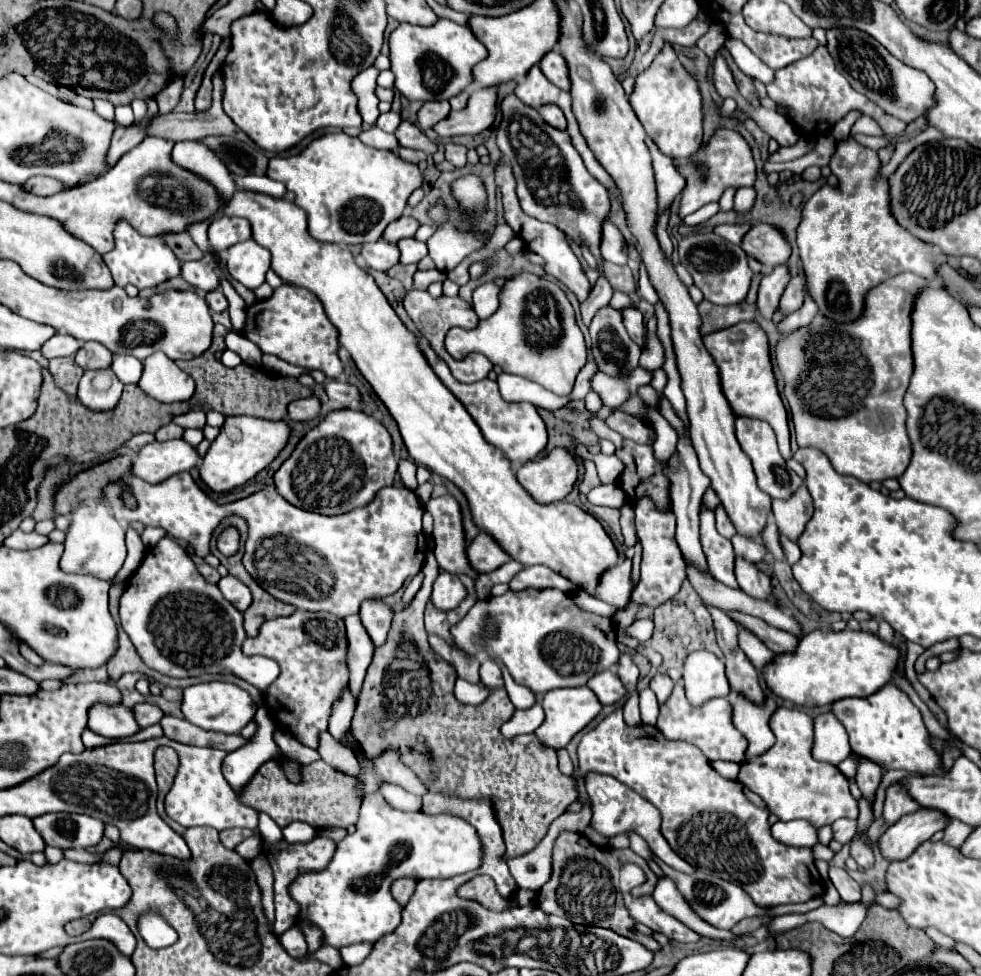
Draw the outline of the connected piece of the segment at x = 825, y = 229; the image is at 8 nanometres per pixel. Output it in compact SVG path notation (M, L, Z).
M848 140L842 144L838 142L838 148L830 160L830 170L838 178L838 186L822 186L804 204L804 210L802 210L802 222L798 226L796 244L800 250L802 268L806 272L806 286L808 286L810 296L816 300L820 312L826 318L832 318L836 322L856 320L864 308L862 306L864 294L876 284L900 272L912 272L932 284L948 288L942 276L938 274L938 266L946 264L948 256L940 250L936 252L934 246L918 240L904 226L898 224L890 208L890 176L882 176L880 168L882 168L882 162L876 150L860 146L854 140Z

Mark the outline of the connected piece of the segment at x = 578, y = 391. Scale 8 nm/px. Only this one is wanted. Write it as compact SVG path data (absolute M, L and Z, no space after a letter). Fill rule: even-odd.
M594 360L588 361L579 372L572 391L570 400L580 400L591 392L590 379L598 371L598 366Z

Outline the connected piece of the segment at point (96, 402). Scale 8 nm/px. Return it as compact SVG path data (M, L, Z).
M110 368L88 370L78 384L78 400L92 412L110 412L120 402L122 386Z

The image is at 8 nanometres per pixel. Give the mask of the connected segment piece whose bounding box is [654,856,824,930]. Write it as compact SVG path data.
M654 856L654 861L666 872L666 876L670 876L670 878L676 882L676 886L678 886L678 890L682 892L682 896L686 898L688 906L690 906L704 922L708 922L710 926L720 928L720 930L732 930L732 926L734 926L736 922L740 922L742 918L746 918L746 916L752 918L752 916L762 916L762 914L780 916L780 914L788 914L788 912L810 912L810 910L814 910L814 908L818 908L818 906L824 904L822 898L818 896L818 898L812 898L812 900L808 900L808 902L804 902L804 904L784 904L784 906L776 906L776 908L772 908L772 910L762 910L762 908L756 906L754 900L752 900L740 886L736 886L736 884L730 884L730 882L718 878L718 876L710 876L710 874L704 874L704 872L694 872L694 874L676 872L676 870L672 870L670 866L666 866L666 864L656 856Z

